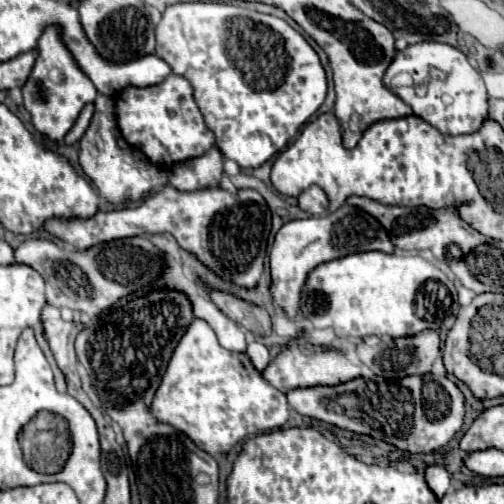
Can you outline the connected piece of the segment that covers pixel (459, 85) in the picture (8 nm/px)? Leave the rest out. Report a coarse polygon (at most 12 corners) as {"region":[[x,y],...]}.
{"region":[[440,42],[396,52],[382,78],[442,134],[472,134],[488,116],[484,80]]}

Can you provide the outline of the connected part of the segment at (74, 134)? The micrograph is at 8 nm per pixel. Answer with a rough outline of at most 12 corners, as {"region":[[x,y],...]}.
{"region":[[84,106],[64,142],[72,146],[82,138],[90,124],[94,106]]}

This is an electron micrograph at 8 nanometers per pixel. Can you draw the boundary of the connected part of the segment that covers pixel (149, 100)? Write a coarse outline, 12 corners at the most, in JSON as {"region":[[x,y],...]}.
{"region":[[186,78],[122,90],[122,138],[168,170],[212,132]]}

